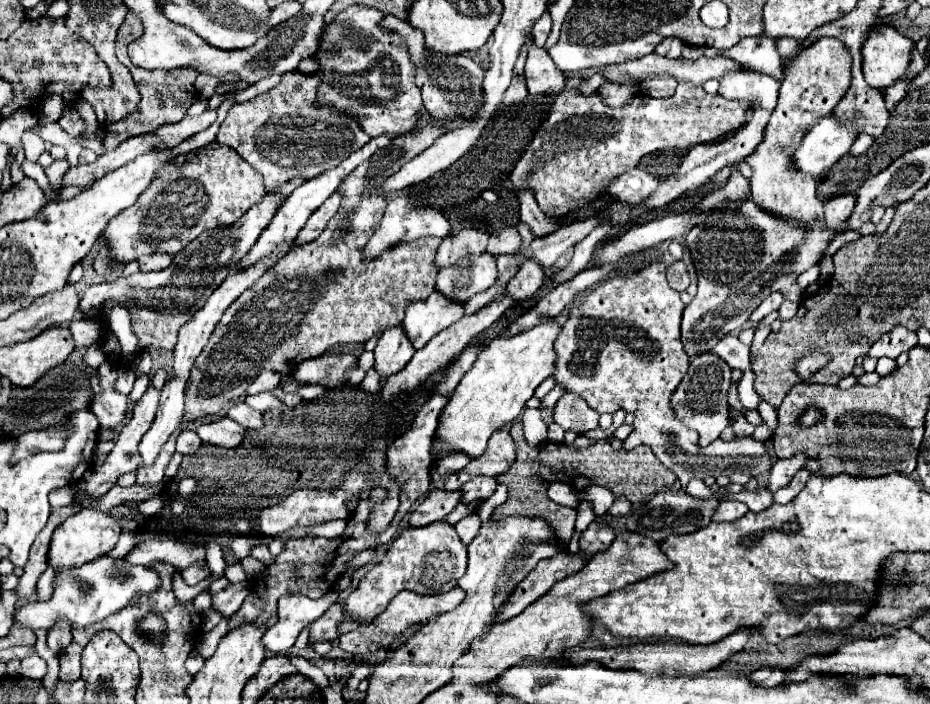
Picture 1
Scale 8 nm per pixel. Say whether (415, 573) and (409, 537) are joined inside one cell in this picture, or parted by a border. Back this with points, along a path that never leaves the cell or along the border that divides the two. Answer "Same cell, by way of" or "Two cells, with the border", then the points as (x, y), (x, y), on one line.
Same cell, by way of (418, 570)

